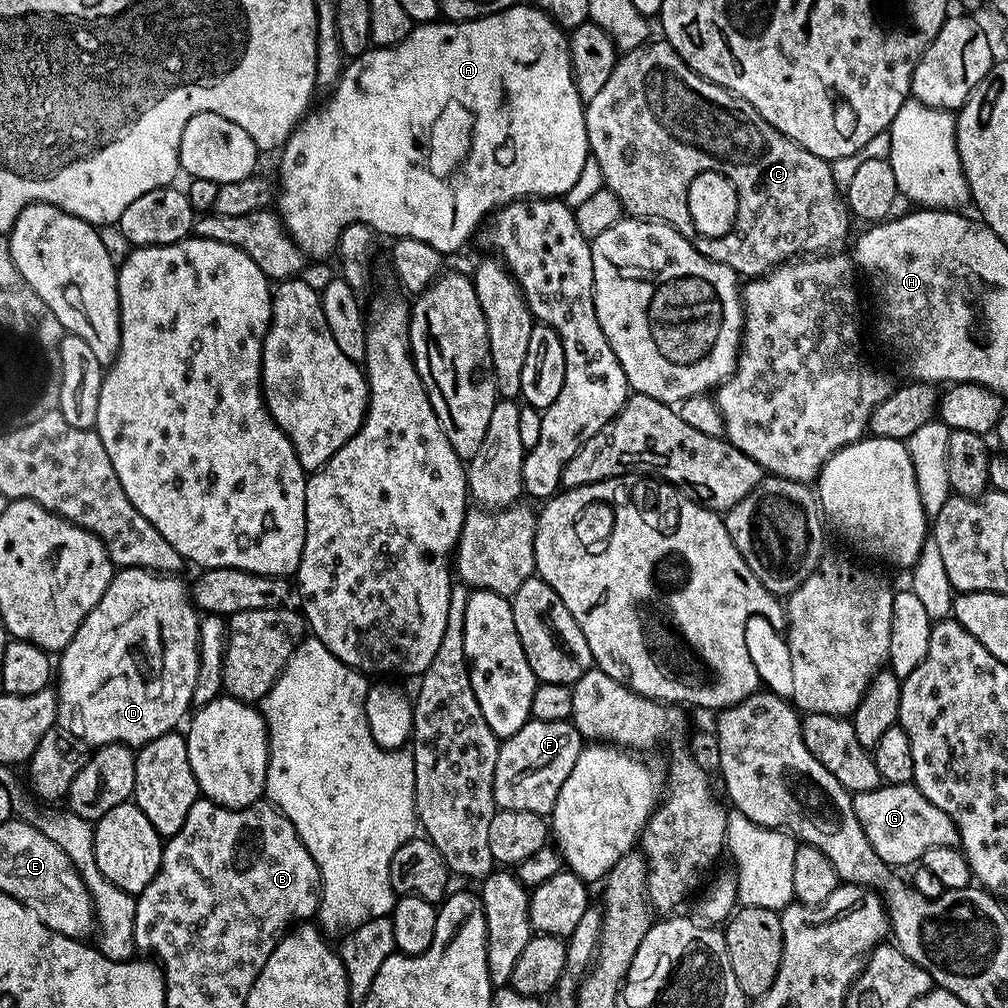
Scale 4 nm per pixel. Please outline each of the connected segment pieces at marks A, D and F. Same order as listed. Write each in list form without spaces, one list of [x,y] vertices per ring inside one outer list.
[[[513,3],[512,7],[504,8],[501,12],[495,12],[489,16],[483,16],[477,20],[457,20],[455,22],[433,22],[431,24],[416,24],[413,27],[412,33],[407,36],[402,43],[397,44],[394,48],[378,48],[371,47],[368,51],[362,53],[361,56],[349,59],[347,61],[344,73],[340,75],[340,80],[332,89],[327,97],[328,105],[325,108],[320,108],[309,111],[304,119],[300,121],[298,127],[292,131],[290,138],[284,144],[280,156],[280,184],[278,180],[278,204],[280,200],[280,208],[278,207],[278,216],[282,221],[282,226],[288,231],[292,243],[297,244],[308,258],[328,258],[328,255],[337,251],[340,243],[340,235],[342,230],[346,230],[346,226],[351,224],[365,224],[367,228],[371,228],[373,232],[381,237],[392,236],[391,238],[403,238],[405,240],[417,240],[418,242],[426,242],[430,246],[434,246],[434,250],[438,250],[442,254],[448,252],[456,252],[471,236],[477,235],[478,229],[487,221],[490,213],[503,204],[509,204],[515,200],[525,198],[564,198],[567,197],[567,192],[575,186],[580,180],[580,175],[584,172],[584,167],[589,167],[590,153],[588,151],[588,135],[586,134],[586,118],[584,117],[585,101],[580,99],[576,83],[572,77],[572,67],[570,66],[570,50],[568,49],[568,37],[565,29],[559,24],[553,22],[546,13],[533,6],[531,3],[520,4]]]
[[[121,568],[113,575],[106,594],[98,598],[94,610],[86,614],[82,626],[78,626],[74,638],[58,656],[56,722],[69,736],[91,746],[143,746],[173,731],[176,723],[189,715],[200,665],[202,616],[192,603],[189,585],[180,578],[176,574],[150,572],[147,568]]]
[[[530,718],[522,730],[518,730],[518,734],[507,737],[500,745],[498,762],[494,766],[494,798],[497,809],[526,810],[547,817],[558,798],[558,790],[562,790],[562,782],[570,778],[570,770],[574,770],[574,762],[578,762],[581,747],[580,731],[569,721],[542,722]]]

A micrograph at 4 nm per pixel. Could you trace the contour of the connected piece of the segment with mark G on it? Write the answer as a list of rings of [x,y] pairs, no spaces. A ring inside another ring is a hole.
[[[915,783],[884,784],[869,792],[857,792],[852,797],[852,805],[862,830],[866,830],[866,838],[870,838],[870,846],[874,846],[874,854],[889,866],[915,865],[930,846],[953,846],[957,843],[958,833],[946,810],[938,810],[934,802],[918,791]]]

